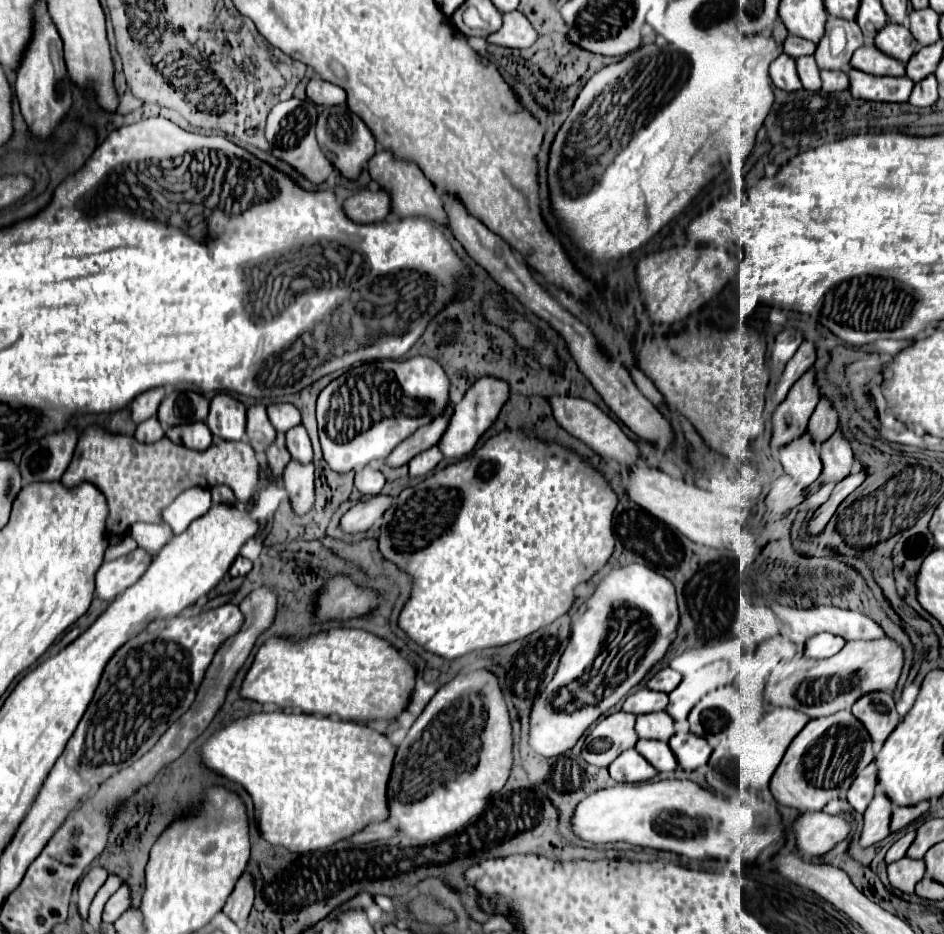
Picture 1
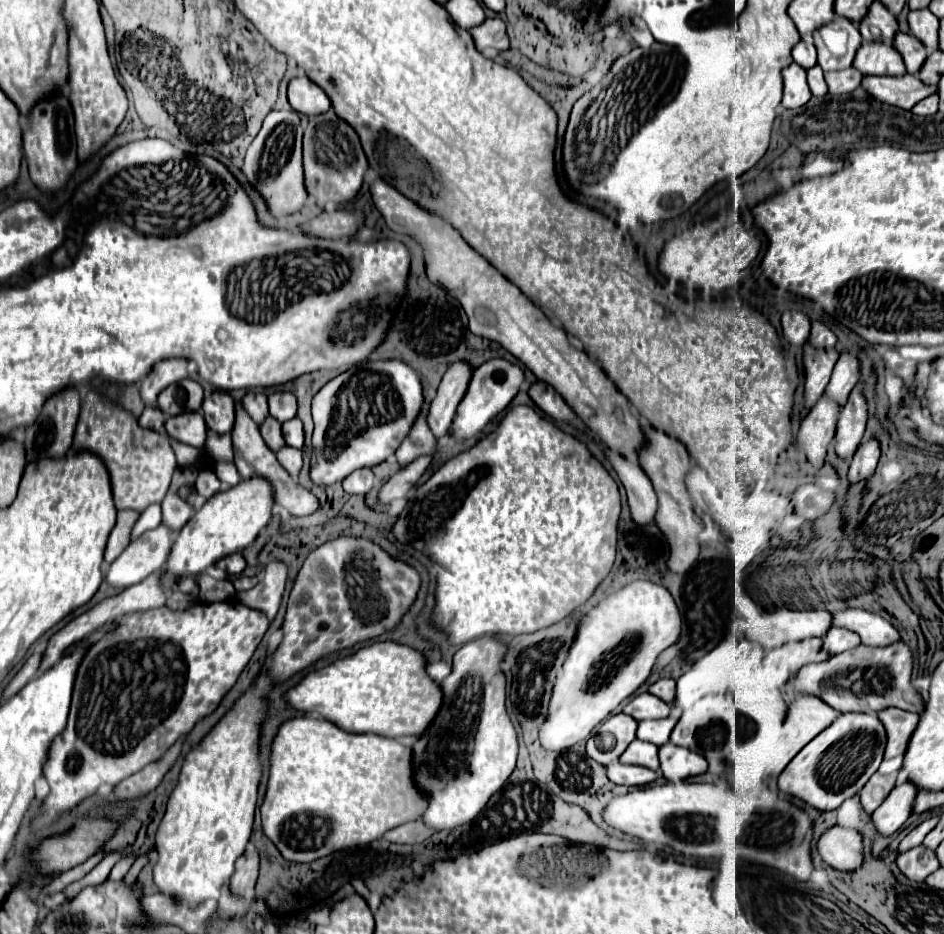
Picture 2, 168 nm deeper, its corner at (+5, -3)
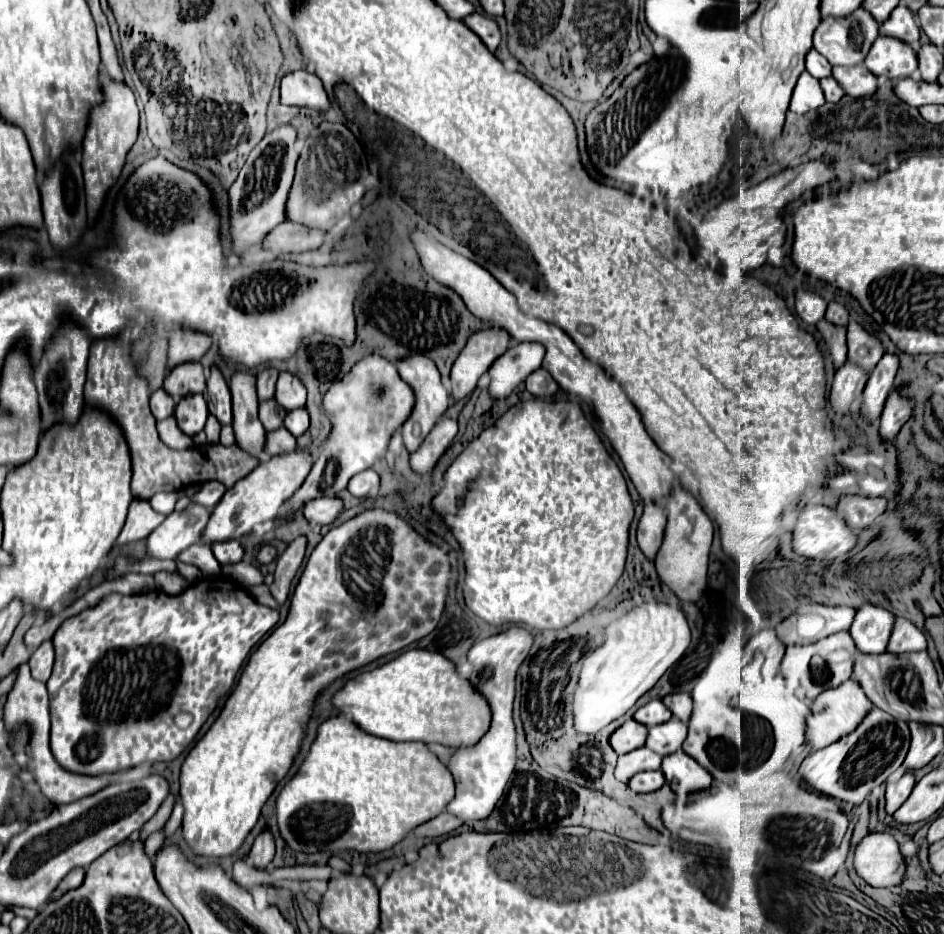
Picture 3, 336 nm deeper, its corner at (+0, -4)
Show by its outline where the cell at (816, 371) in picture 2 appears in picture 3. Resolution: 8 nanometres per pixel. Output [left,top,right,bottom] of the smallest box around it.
[816,320,846,370]

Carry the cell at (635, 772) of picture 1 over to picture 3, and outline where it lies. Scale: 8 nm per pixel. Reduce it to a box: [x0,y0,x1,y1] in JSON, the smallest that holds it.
[628,770,666,792]

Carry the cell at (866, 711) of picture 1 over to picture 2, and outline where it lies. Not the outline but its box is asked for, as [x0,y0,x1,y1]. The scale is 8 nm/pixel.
[877,709,919,775]

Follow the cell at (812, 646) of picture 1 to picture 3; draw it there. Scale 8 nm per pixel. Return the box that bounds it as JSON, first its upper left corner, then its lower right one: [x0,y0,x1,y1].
[848,604,894,654]

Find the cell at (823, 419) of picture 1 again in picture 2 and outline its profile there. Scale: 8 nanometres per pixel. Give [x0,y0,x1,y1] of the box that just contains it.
[825,351,861,405]

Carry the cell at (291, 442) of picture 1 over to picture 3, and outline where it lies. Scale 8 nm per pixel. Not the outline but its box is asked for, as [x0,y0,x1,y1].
[284,408,308,438]

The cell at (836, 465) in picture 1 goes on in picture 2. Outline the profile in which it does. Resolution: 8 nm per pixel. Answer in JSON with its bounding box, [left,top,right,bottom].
[835,383,867,459]

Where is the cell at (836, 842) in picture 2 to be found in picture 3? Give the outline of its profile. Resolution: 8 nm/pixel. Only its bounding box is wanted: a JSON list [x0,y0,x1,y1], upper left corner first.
[854,832,904,886]

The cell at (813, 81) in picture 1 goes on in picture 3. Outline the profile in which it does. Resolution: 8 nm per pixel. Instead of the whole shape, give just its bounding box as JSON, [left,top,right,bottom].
[820,76,844,102]

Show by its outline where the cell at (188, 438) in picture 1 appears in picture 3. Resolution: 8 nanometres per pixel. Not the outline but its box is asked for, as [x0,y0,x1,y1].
[174,394,208,436]

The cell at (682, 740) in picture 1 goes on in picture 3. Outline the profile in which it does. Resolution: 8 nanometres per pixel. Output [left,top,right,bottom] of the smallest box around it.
[662,750,712,796]

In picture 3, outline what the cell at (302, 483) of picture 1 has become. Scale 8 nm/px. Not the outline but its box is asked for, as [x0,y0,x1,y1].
[266,430,296,456]

